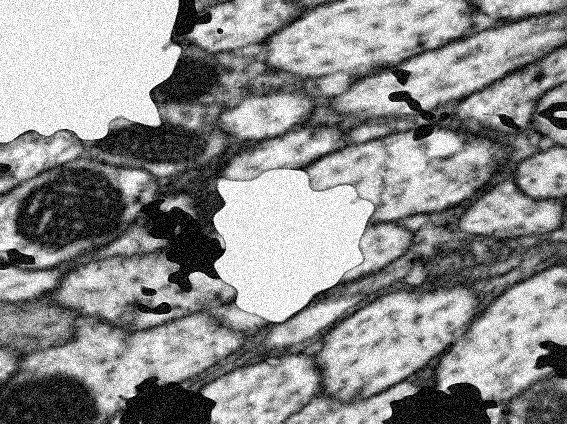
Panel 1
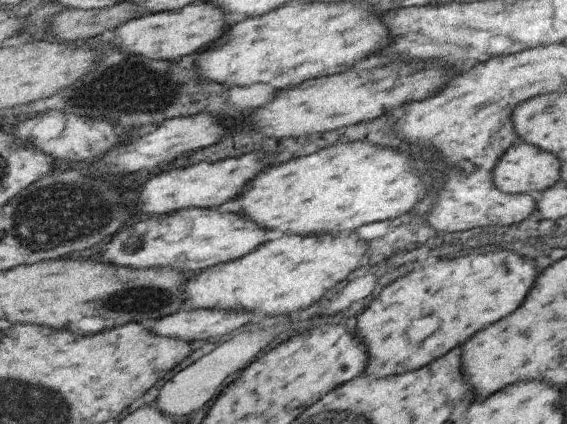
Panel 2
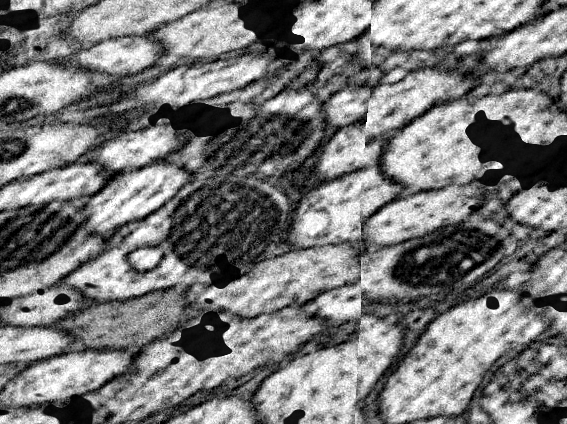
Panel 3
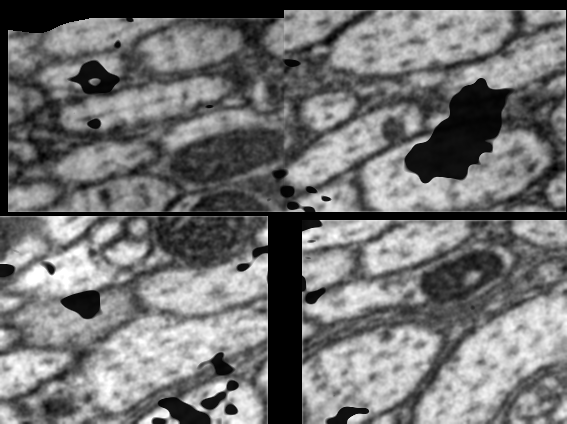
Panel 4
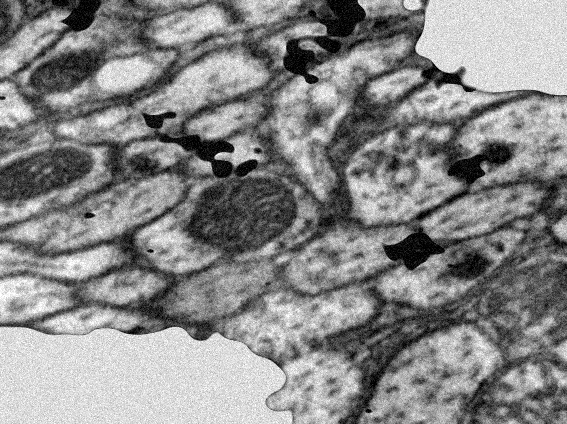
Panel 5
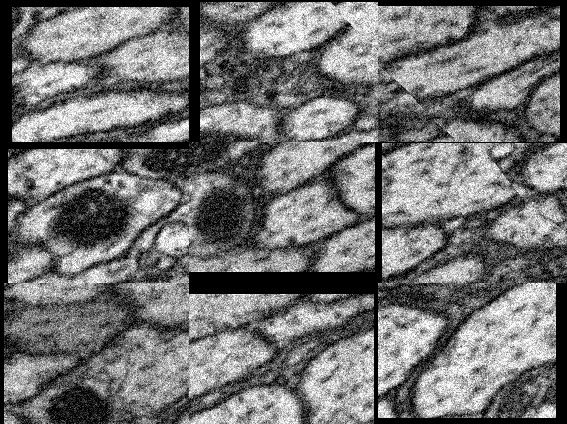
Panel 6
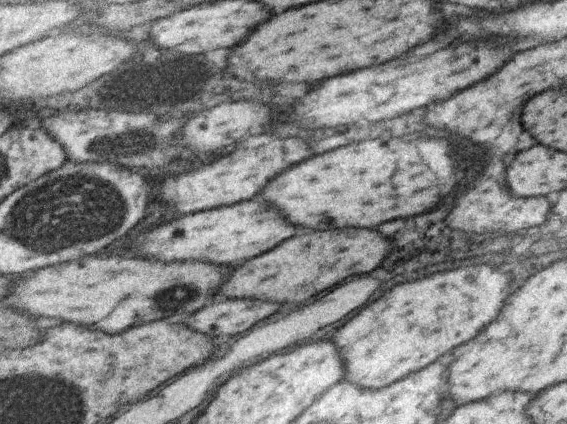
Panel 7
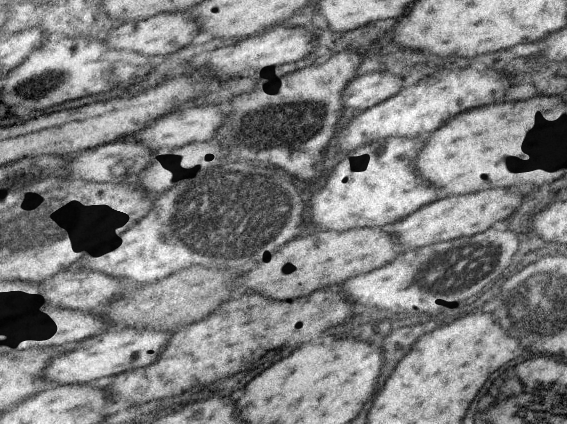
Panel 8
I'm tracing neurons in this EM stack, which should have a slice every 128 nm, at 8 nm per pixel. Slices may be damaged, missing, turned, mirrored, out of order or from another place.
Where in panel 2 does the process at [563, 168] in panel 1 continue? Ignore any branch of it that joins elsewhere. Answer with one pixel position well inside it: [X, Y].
[523, 169]

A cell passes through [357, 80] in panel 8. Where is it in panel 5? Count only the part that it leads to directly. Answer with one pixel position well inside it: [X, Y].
[386, 89]

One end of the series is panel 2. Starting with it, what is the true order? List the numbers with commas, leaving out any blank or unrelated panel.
2, 7, 1, 6, 4, 3, 8, 5

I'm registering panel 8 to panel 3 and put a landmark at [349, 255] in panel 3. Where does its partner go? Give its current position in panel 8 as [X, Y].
[349, 243]

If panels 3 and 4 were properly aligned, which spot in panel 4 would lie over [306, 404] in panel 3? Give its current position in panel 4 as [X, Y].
[324, 400]

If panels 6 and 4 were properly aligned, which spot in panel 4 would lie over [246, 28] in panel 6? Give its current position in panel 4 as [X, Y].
[233, 34]

